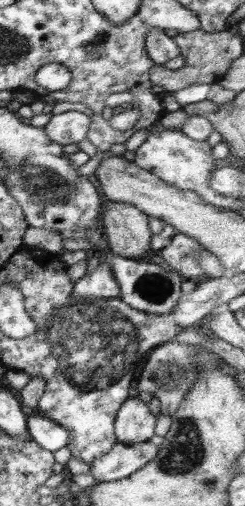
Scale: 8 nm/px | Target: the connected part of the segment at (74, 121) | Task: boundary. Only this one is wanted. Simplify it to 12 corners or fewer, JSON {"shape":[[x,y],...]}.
{"shape":[[85,113],[53,114],[44,129],[66,146],[87,139]]}

